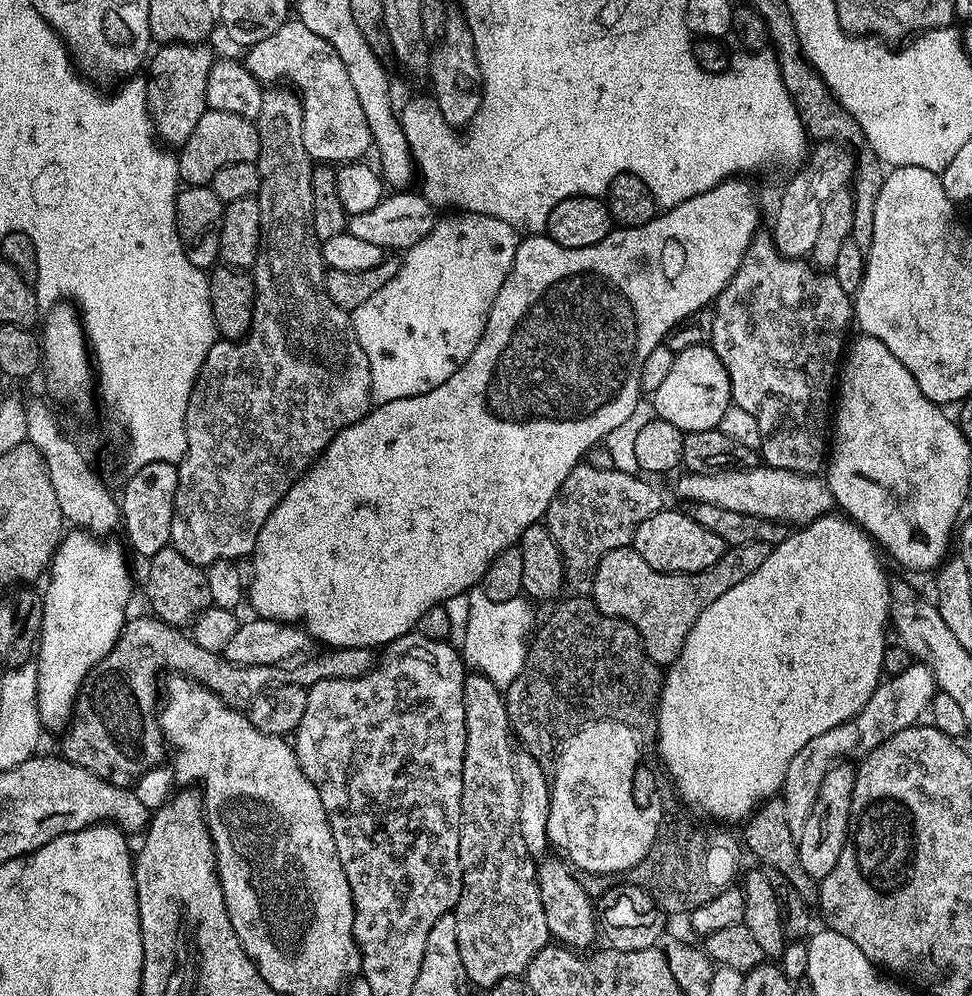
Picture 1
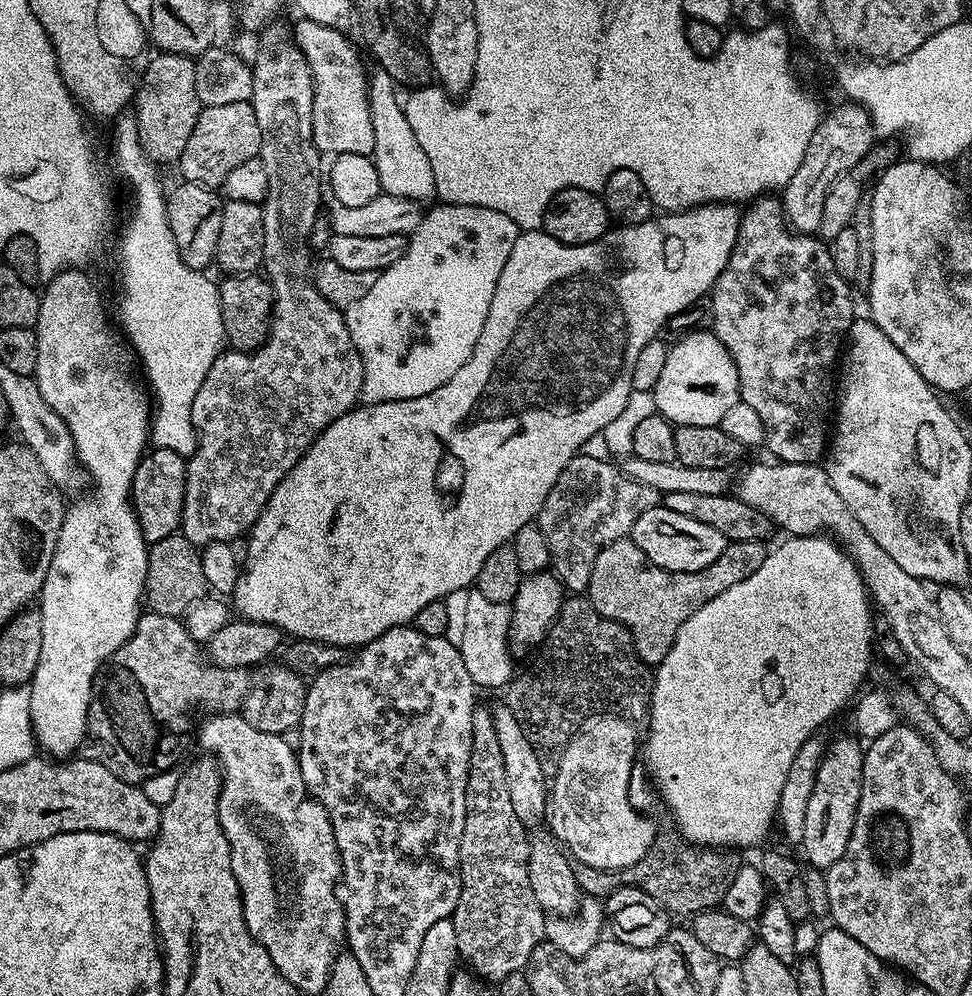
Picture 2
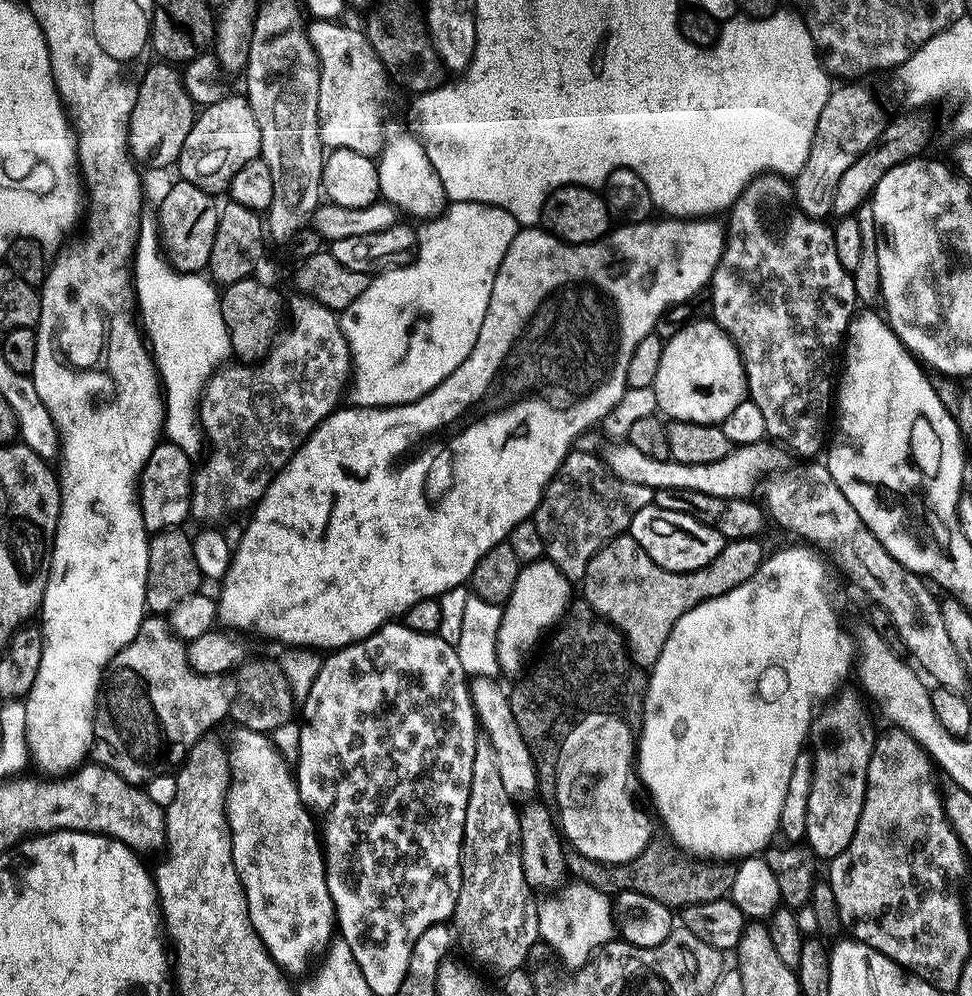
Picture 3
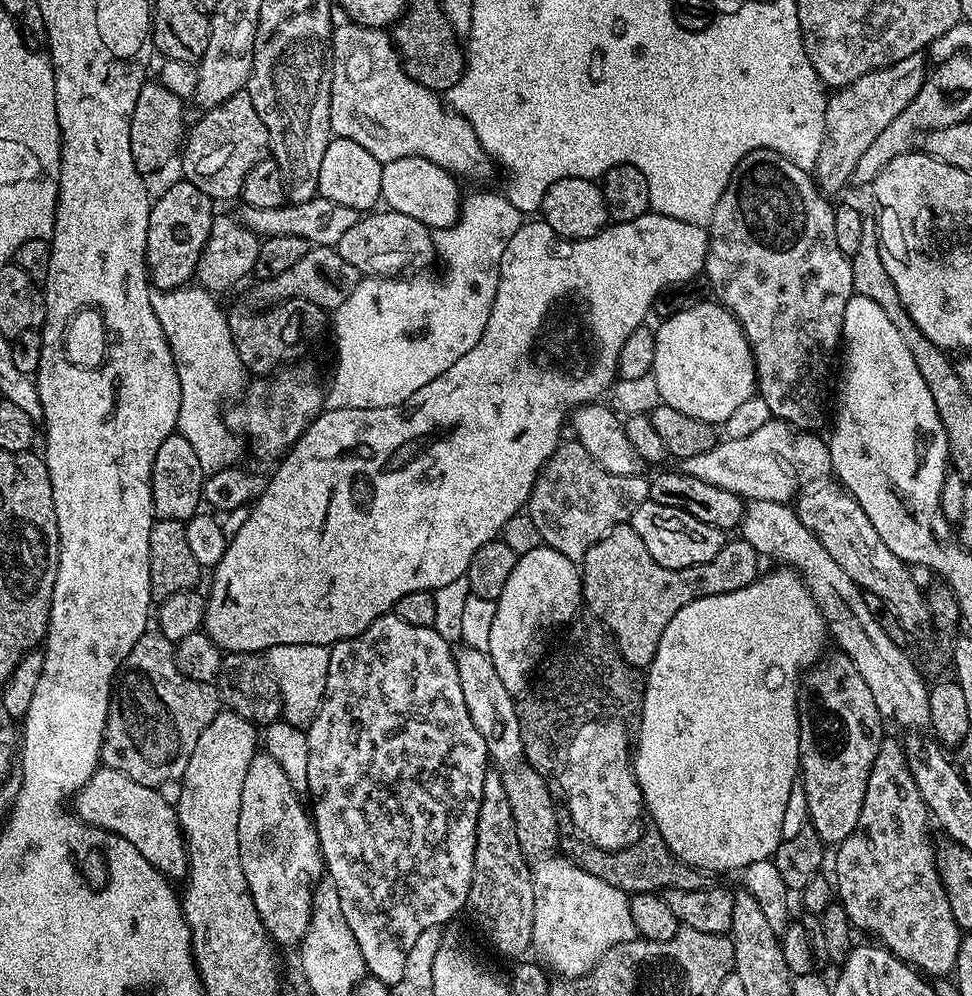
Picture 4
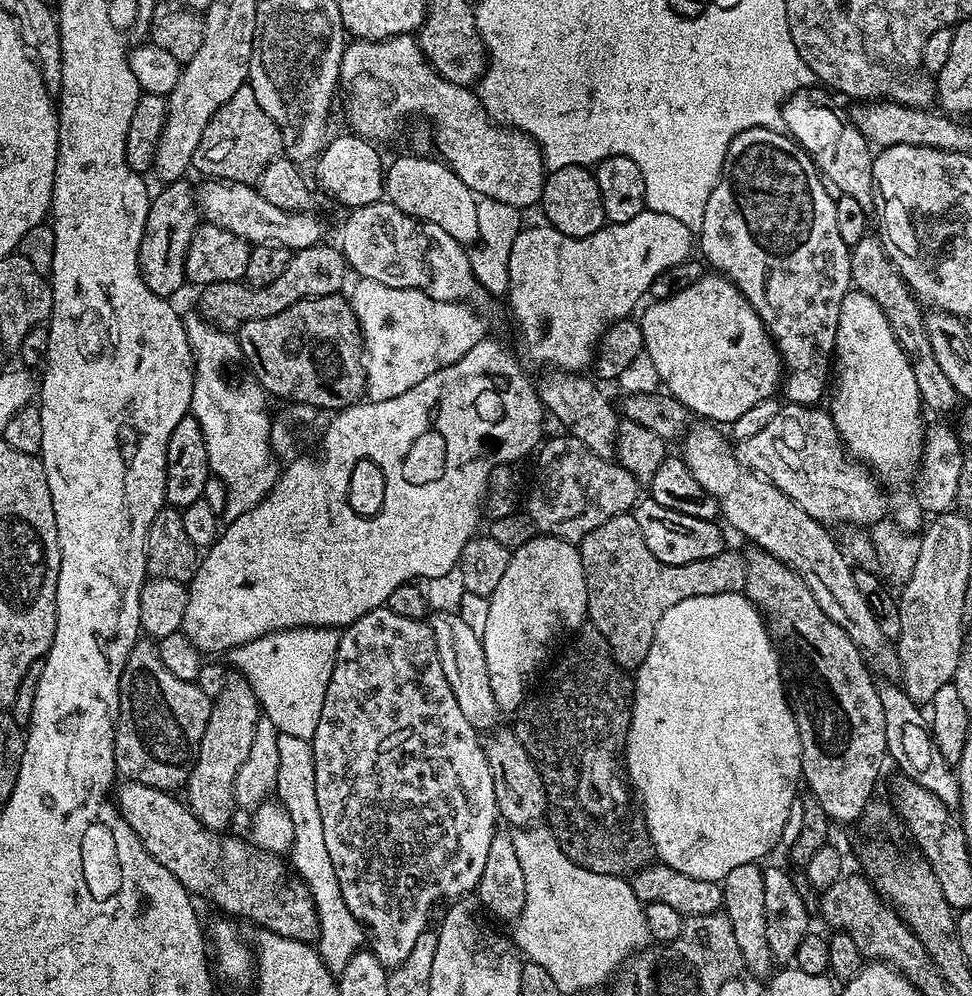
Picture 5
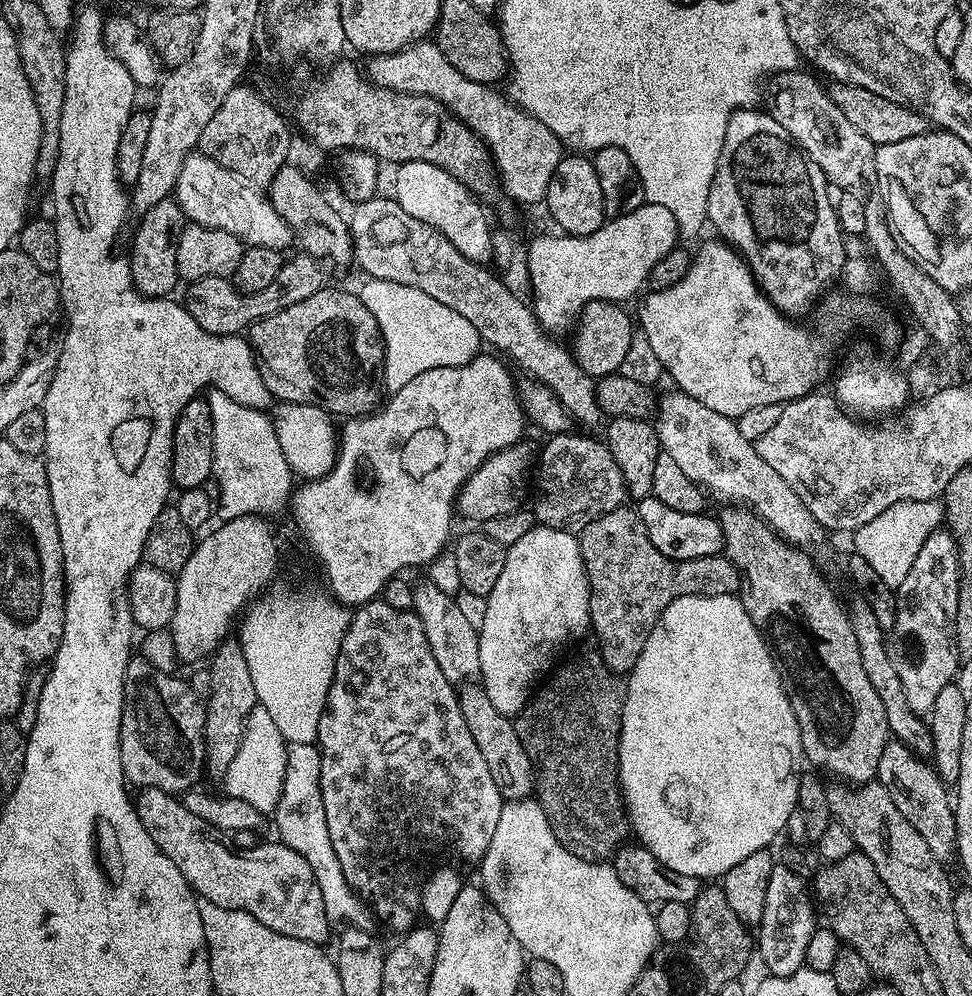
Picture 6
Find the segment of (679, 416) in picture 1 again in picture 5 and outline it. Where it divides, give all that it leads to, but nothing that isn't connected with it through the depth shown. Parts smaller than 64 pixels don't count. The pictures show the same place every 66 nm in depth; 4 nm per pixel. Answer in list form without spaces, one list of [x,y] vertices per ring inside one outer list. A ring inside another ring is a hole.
[[[708,275],[712,276],[704,276],[641,311],[638,323],[644,335],[643,351],[654,360],[661,385],[689,413],[728,426],[754,402],[777,395],[782,361],[748,299],[725,276]]]

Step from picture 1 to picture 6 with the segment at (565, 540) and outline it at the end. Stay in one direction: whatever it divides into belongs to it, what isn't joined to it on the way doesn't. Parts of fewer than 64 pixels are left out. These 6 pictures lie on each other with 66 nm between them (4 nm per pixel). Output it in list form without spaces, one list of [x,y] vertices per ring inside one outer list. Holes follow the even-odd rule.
[[[569,430],[567,432],[558,432],[547,437],[548,440],[544,444],[544,449],[539,449],[538,463],[534,468],[534,480],[536,476],[536,493],[532,496],[532,504],[530,503],[530,510],[536,515],[537,521],[546,528],[566,528],[569,530],[579,530],[585,524],[590,523],[594,518],[598,518],[602,514],[606,514],[610,510],[621,507],[626,500],[626,489],[624,487],[624,479],[622,478],[622,470],[618,470],[618,462],[614,462],[614,454],[610,454],[607,443],[603,439],[595,440],[592,434],[584,434],[588,436],[575,436],[575,431]]]

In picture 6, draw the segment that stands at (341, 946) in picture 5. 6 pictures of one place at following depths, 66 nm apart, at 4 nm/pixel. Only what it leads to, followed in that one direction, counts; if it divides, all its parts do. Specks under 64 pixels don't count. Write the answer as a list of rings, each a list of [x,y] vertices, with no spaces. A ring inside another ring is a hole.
[[[289,744],[286,754],[286,778],[282,782],[282,798],[278,802],[274,819],[276,828],[280,831],[279,843],[290,846],[302,858],[306,858],[306,866],[314,870],[314,878],[318,882],[318,890],[322,890],[322,902],[326,906],[326,914],[329,921],[356,920],[363,912],[365,905],[359,896],[352,891],[342,874],[342,866],[338,866],[338,854],[334,854],[334,845],[330,842],[330,830],[326,828],[326,810],[322,808],[322,762],[320,761],[320,749],[316,744]]]

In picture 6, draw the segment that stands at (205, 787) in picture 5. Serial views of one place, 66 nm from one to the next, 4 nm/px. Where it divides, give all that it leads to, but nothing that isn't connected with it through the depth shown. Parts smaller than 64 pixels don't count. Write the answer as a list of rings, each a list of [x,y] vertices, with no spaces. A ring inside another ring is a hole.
[[[229,638],[217,643],[216,651],[210,657],[210,671],[212,694],[207,697],[204,709],[204,758],[207,775],[220,778],[234,760],[234,754],[238,754],[250,710],[258,705],[254,681],[250,679],[250,666],[246,666],[246,654],[242,654],[239,639]]]

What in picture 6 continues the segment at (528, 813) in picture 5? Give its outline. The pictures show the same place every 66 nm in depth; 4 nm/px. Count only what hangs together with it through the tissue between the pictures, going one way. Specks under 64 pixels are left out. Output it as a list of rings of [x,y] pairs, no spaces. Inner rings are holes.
[[[465,683],[458,695],[462,718],[466,718],[466,726],[470,726],[470,734],[490,769],[494,786],[498,786],[500,795],[505,801],[531,797],[534,792],[532,763],[526,754],[526,746],[522,746],[522,738],[518,738],[513,717],[503,716],[495,706],[490,706],[490,698],[486,698],[486,690],[479,683]]]

